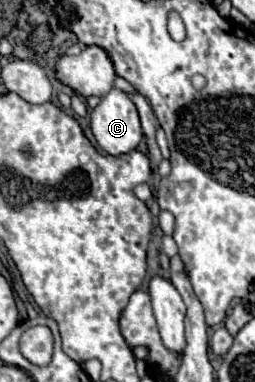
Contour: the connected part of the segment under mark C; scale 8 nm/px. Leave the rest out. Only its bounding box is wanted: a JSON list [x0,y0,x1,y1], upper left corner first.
[90,89,144,155]

